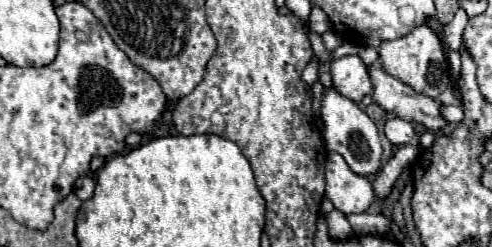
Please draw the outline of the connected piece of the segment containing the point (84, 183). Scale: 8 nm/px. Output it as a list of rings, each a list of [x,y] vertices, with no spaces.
[[[83,176],[75,184],[75,194],[79,196],[79,200],[89,200],[93,196],[93,190],[95,190],[95,178],[93,176]]]

